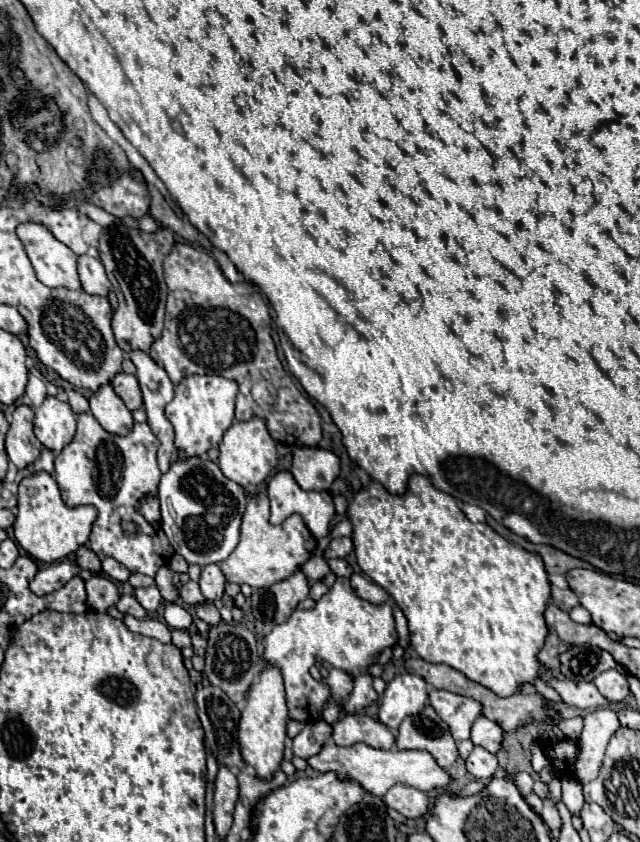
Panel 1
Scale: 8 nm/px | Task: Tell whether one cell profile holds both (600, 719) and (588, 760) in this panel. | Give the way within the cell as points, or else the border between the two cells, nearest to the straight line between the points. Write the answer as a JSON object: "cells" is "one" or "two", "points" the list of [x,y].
{"cells":"one","points":[[598,739]]}

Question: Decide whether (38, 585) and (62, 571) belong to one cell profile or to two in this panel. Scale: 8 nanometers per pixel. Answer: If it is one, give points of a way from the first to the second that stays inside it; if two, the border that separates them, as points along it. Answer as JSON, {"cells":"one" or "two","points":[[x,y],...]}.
{"cells":"one","points":[[38,583]]}

